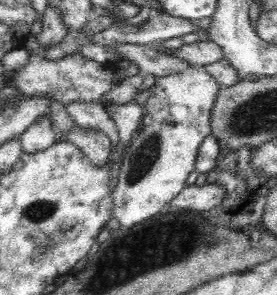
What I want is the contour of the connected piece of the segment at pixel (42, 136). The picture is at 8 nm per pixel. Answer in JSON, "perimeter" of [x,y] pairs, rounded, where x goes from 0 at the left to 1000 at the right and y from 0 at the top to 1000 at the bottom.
{"perimeter":[[[177,383],[130,400],[72,464],[83,515],[97,515],[101,522],[166,508],[166,502],[213,475],[209,451],[195,434]]]}

